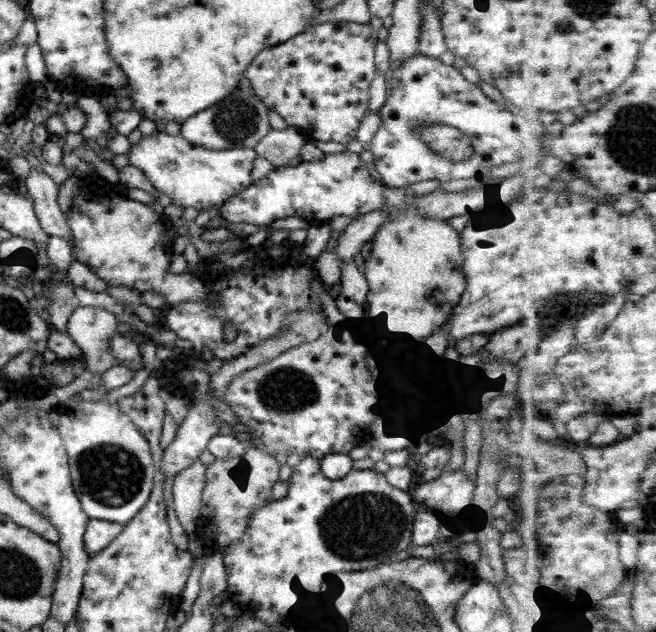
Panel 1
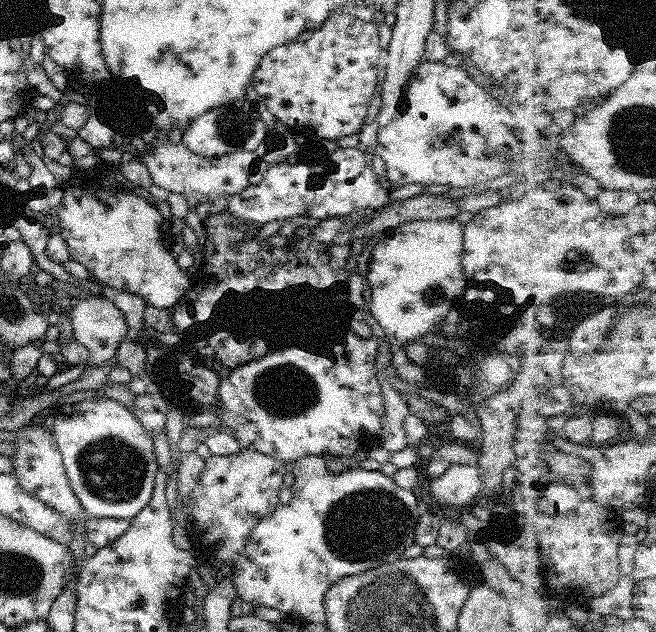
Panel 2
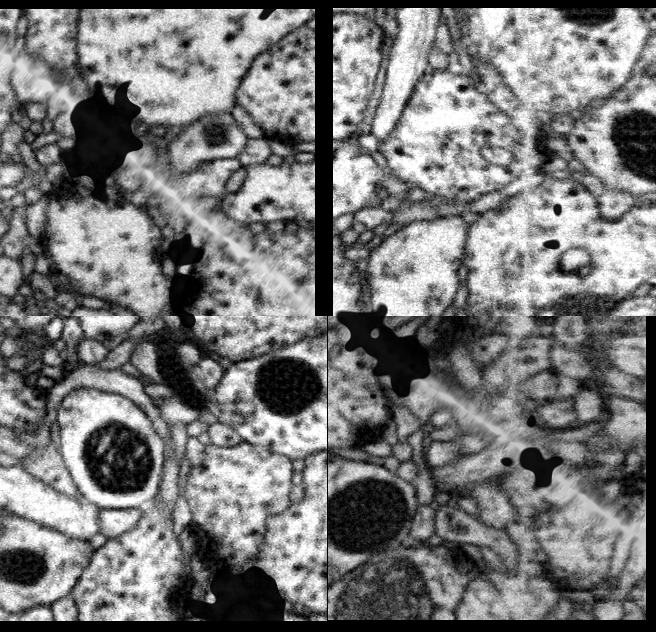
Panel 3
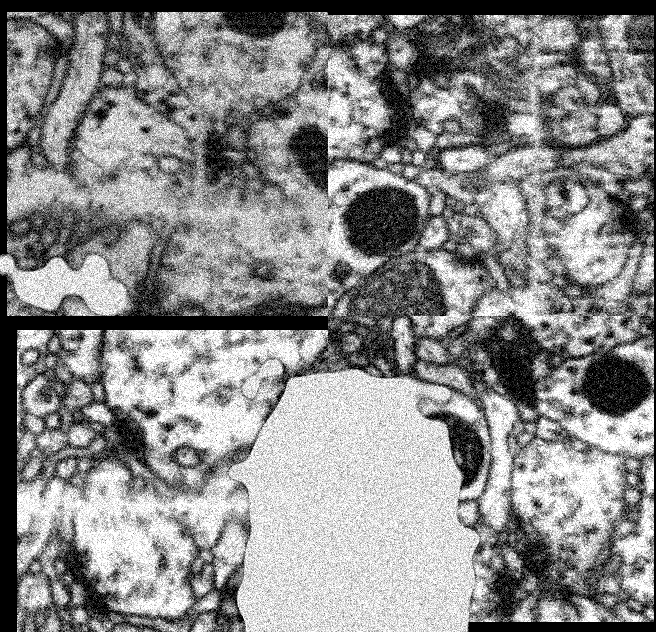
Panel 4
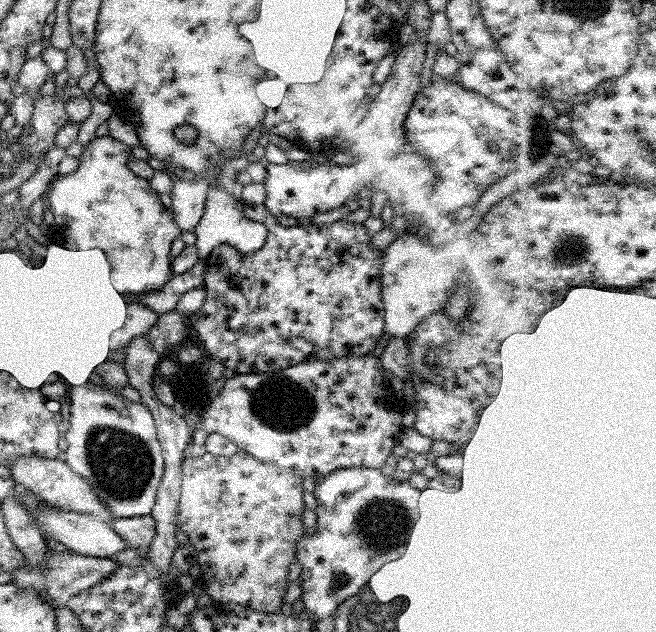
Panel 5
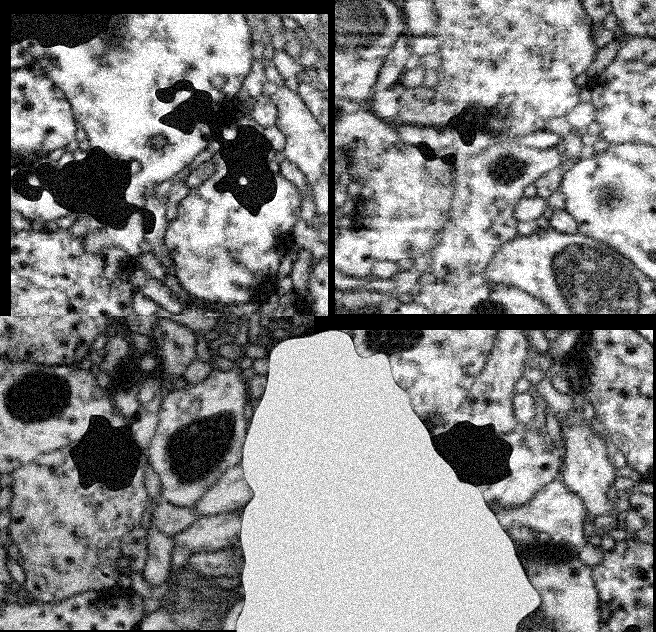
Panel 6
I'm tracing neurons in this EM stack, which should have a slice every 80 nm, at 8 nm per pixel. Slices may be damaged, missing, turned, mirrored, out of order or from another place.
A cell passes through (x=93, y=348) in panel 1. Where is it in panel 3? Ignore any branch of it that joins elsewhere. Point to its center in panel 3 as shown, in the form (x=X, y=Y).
(x=104, y=316)

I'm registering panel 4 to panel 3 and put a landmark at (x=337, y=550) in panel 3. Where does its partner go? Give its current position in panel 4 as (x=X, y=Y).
(x=348, y=257)

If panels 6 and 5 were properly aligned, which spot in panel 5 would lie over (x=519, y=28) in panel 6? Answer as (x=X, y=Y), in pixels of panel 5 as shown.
(x=475, y=352)

